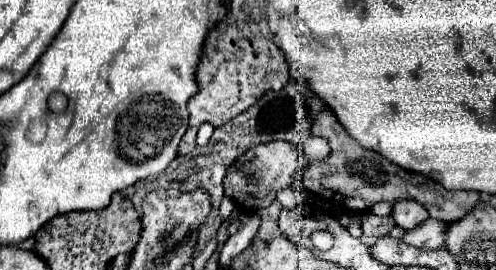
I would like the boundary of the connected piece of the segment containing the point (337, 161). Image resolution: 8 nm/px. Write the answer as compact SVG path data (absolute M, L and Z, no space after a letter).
M323 110L315 118L315 122L311 126L311 134L313 136L325 136L329 140L331 154L325 162L309 166L309 170L305 172L305 176L307 176L305 184L313 192L319 190L319 192L325 192L325 194L337 198L337 202L343 208L347 208L349 212L365 214L375 202L395 204L397 200L411 198L411 200L417 200L429 212L431 218L451 224L451 222L463 218L467 212L471 212L471 208L479 200L477 192L449 192L441 184L427 180L421 174L407 172L403 168L391 164L383 156L361 148L355 140L351 140L351 136L343 130L343 126L335 118L335 114L331 114L329 110Z

